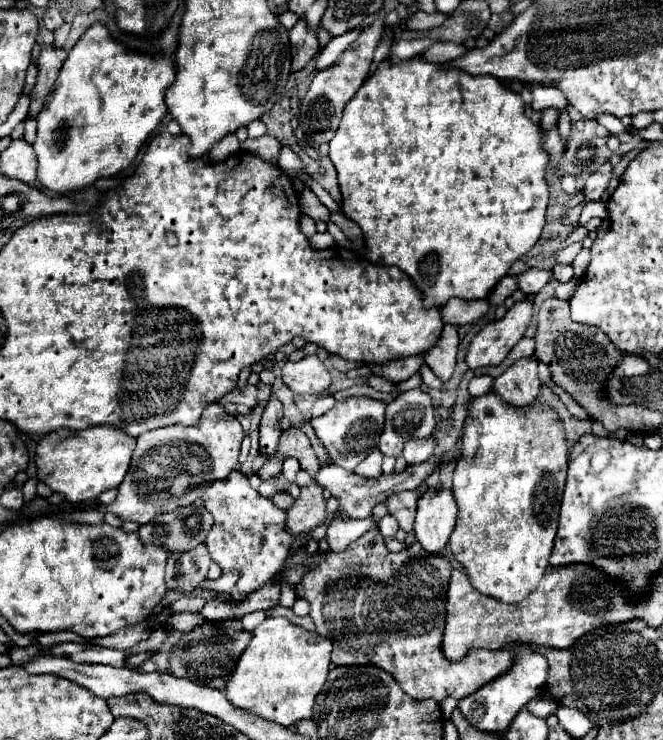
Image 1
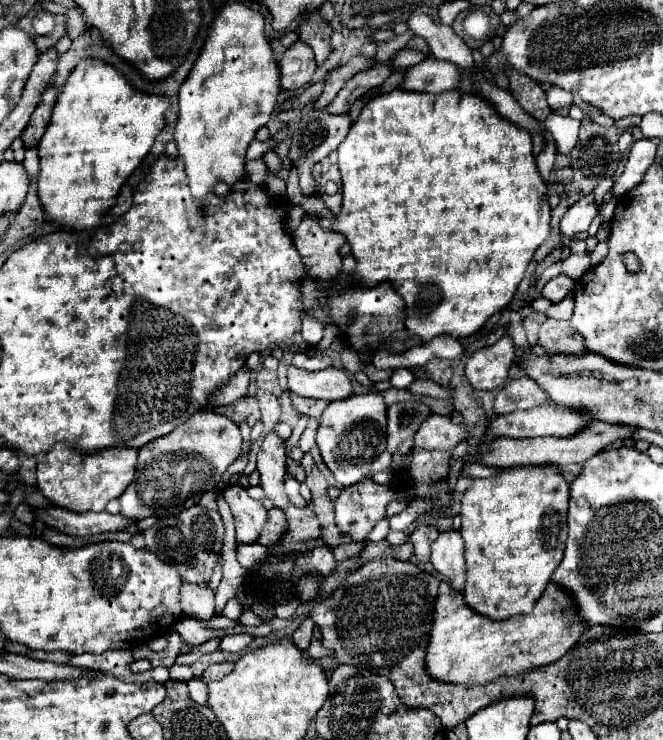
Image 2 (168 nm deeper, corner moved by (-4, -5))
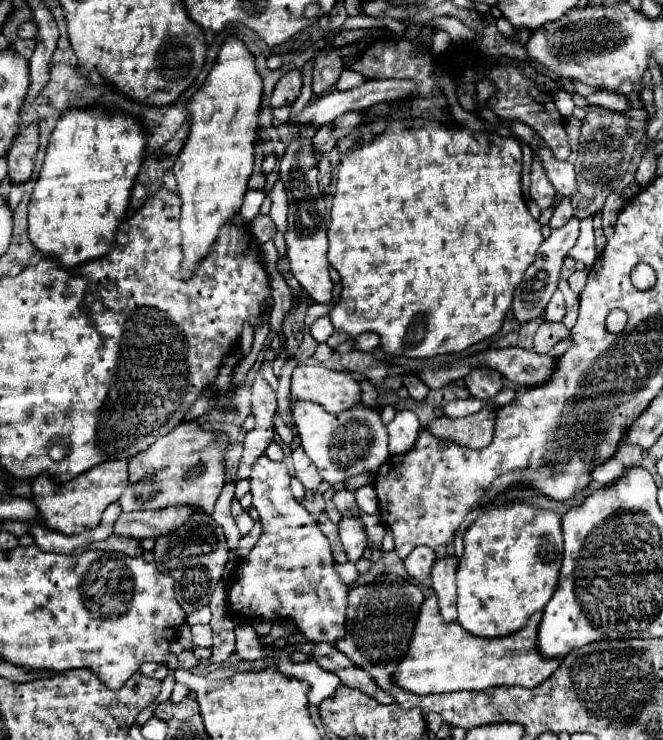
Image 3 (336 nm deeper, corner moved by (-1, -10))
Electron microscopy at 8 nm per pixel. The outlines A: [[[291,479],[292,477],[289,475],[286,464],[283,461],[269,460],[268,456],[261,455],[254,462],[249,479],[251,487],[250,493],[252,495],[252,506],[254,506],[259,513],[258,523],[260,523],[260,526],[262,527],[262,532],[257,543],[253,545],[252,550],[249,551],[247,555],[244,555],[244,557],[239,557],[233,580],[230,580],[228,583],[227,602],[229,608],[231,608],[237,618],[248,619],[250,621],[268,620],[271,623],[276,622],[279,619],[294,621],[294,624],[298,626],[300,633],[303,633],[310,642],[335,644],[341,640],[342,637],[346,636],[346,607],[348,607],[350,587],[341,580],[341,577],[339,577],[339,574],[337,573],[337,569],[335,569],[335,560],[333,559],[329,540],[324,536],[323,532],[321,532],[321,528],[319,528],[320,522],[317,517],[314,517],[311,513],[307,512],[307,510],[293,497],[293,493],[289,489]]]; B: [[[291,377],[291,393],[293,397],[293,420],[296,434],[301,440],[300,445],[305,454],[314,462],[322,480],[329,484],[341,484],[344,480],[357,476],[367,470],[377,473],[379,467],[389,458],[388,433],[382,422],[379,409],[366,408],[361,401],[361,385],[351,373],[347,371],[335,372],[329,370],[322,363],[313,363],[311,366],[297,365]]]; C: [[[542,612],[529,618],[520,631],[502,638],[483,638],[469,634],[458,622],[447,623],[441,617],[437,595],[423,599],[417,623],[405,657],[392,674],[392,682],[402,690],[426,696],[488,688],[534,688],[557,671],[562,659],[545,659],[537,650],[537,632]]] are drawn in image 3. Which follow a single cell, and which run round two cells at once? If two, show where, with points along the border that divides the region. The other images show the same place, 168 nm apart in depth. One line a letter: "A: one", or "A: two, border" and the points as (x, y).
A: one
B: two, border (293, 397), (312, 401), (330, 412), (339, 412), (361, 405)
C: one

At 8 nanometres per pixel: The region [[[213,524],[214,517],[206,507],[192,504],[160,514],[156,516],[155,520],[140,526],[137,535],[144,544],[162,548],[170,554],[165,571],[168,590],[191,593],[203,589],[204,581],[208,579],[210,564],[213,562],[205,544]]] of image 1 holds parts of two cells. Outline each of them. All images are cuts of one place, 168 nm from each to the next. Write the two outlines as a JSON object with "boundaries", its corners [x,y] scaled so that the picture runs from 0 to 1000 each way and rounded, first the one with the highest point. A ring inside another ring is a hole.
{"boundaries":[[[[294,681],[271,685],[264,691],[235,697],[234,703],[211,711],[207,723],[217,735],[231,736],[252,745],[255,749],[275,749],[309,734],[317,715],[321,714],[323,699],[308,684]]],[[[309,734],[281,747],[256,749],[249,772],[249,786],[253,797],[288,801],[306,796],[320,759]]]]}

